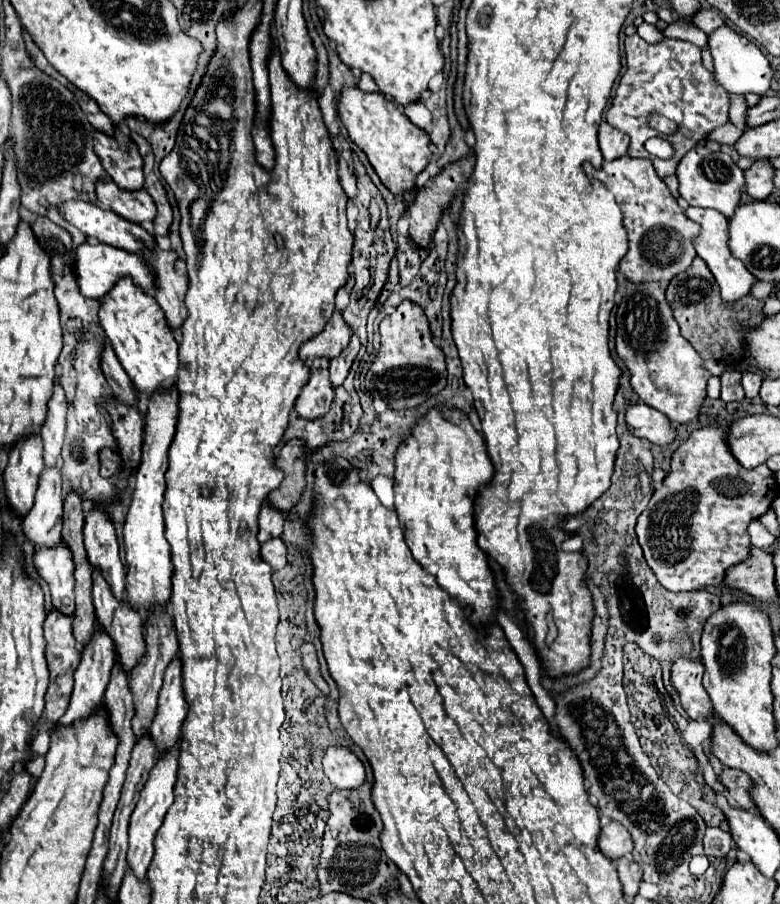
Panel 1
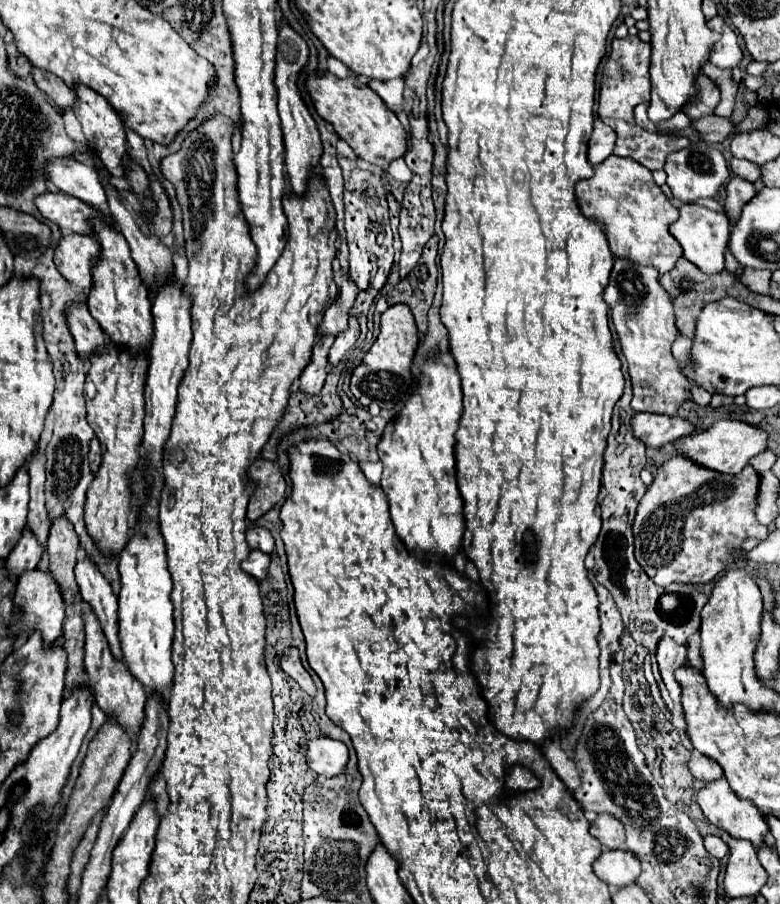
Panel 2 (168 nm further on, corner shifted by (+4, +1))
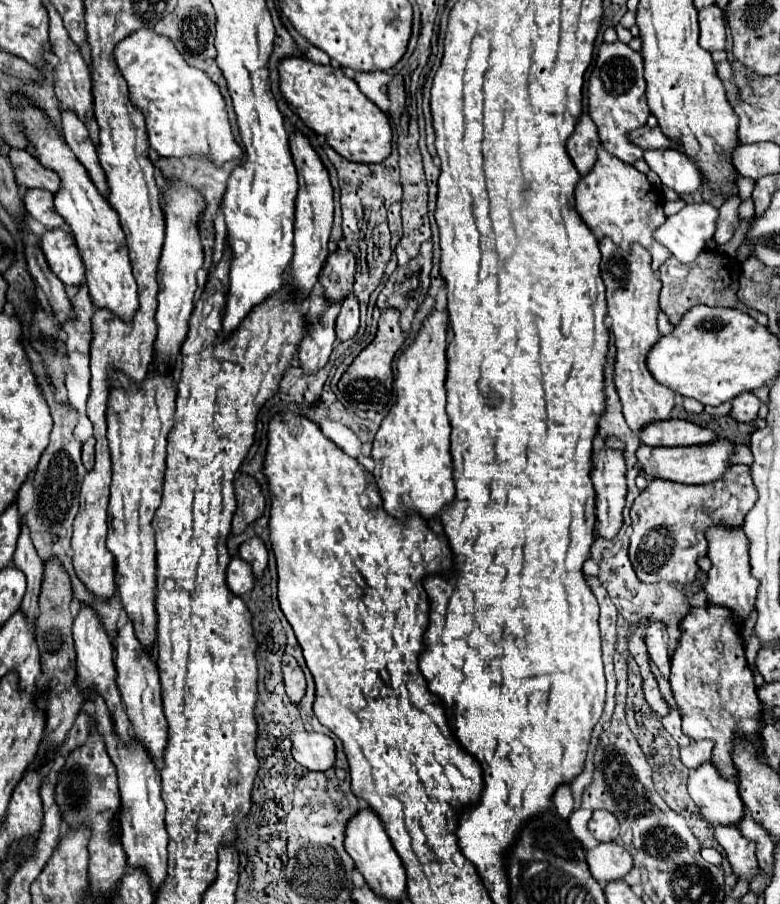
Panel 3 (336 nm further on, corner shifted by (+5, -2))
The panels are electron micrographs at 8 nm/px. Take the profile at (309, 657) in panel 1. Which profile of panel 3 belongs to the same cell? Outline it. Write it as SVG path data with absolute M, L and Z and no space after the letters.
M290 654L282 656L282 672L284 672L286 694L290 696L292 702L300 702L306 692L306 680L304 680L304 672L298 666L294 656L290 656Z

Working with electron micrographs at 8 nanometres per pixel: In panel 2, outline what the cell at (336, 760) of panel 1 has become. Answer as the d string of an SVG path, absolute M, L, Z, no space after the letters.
M317 737L307 741L307 765L321 777L333 777L345 771L347 747L341 741L329 737Z

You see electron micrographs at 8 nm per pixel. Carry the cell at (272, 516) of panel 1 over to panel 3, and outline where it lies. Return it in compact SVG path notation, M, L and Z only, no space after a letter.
M250 538L246 540L242 546L240 546L240 558L250 562L252 568L254 568L254 574L260 578L264 568L268 566L268 550L266 550L266 544L262 538Z

